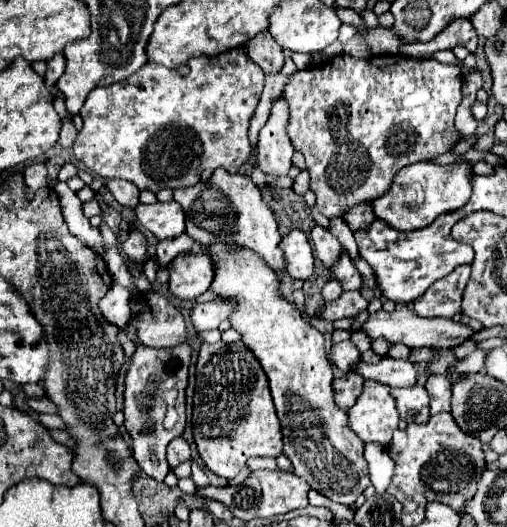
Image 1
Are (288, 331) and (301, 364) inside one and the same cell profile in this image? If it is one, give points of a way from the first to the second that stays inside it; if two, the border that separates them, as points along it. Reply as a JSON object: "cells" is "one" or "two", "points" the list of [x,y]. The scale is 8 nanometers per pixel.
{"cells":"one","points":[[296,348]]}

